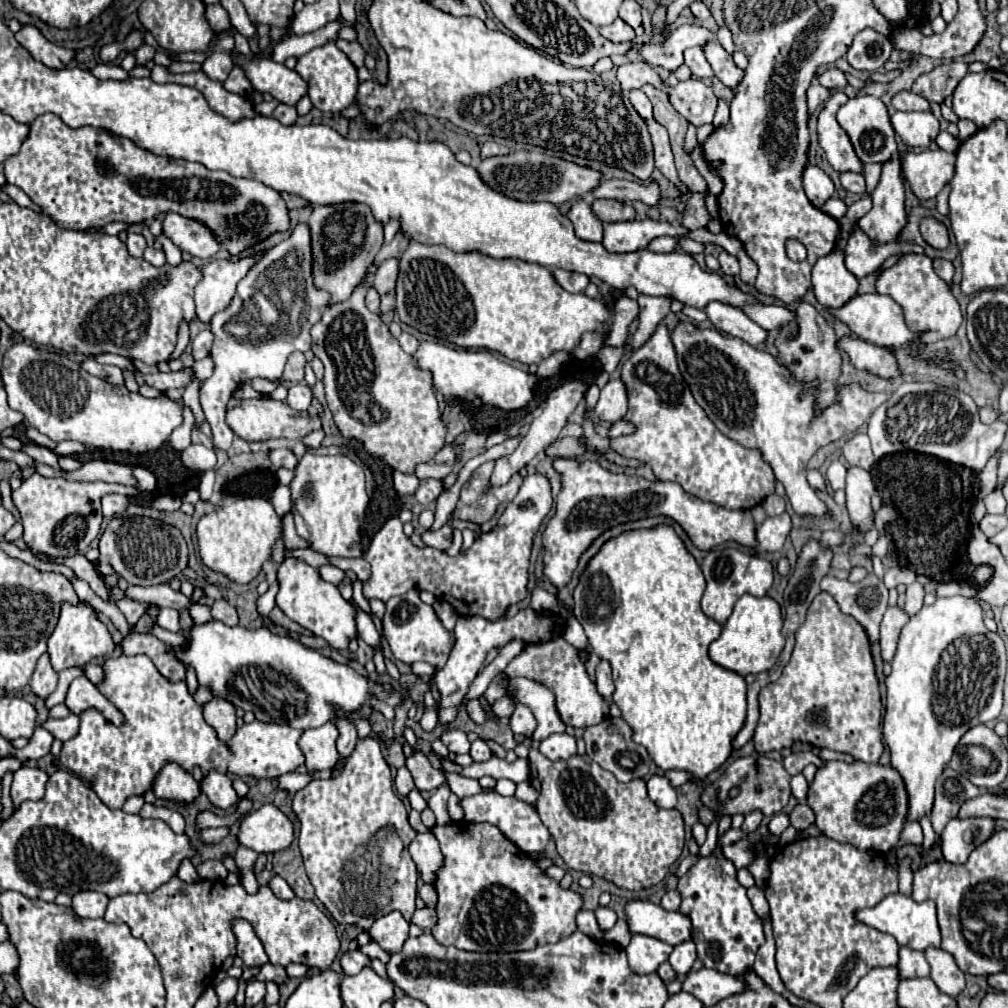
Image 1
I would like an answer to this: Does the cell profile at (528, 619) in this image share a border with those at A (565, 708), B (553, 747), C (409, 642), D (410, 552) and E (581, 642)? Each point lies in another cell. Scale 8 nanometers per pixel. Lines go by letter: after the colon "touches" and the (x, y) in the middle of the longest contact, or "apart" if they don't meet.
A: touches (543, 642)
B: apart
C: touches (449, 653)
D: touches (482, 616)
E: touches (563, 629)

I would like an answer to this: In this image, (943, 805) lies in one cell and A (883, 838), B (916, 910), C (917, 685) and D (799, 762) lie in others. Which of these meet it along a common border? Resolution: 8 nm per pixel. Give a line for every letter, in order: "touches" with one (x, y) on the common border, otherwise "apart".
A: apart
B: apart
C: touches (934, 790)
D: apart

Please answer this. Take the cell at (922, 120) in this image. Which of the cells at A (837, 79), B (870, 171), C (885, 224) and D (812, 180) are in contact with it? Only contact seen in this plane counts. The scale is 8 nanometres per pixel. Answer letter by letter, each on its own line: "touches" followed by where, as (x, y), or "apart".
A: apart
B: apart
C: apart
D: apart

